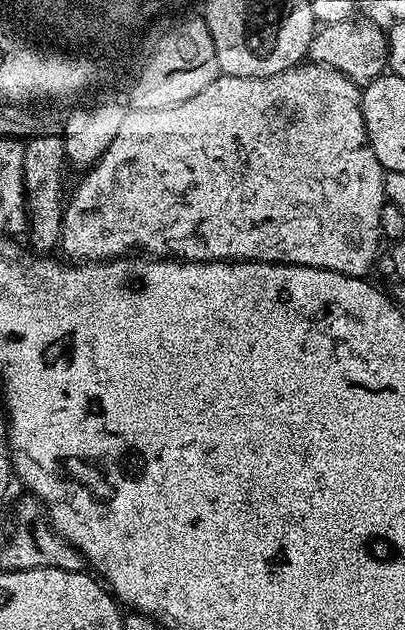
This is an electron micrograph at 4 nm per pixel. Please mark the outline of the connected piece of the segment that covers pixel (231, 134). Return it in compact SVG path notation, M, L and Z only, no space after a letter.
M302 62L296 68L288 68L279 74L271 74L270 76L227 76L219 74L215 78L215 82L211 82L211 86L207 86L207 90L199 90L199 94L195 94L195 98L187 98L187 102L179 102L175 106L167 106L166 108L134 108L130 107L125 113L123 123L119 125L119 134L115 134L115 139L111 141L111 146L107 146L107 150L97 159L96 164L92 165L84 173L85 176L81 180L81 185L73 192L73 197L68 197L67 203L63 208L61 217L61 242L60 251L65 251L69 256L82 256L85 262L105 262L110 258L121 258L132 248L146 248L148 255L153 258L176 258L178 260L258 260L259 262L267 262L268 264L298 264L299 266L311 266L312 268L322 268L323 270L331 270L339 274L347 274L348 276L368 277L370 274L369 267L377 260L377 247L383 244L381 235L381 227L379 226L379 214L383 210L383 206L387 202L385 199L385 169L381 167L379 158L375 158L375 154L369 145L367 138L367 130L363 122L363 114L361 113L361 93L362 89L352 84L346 76L339 74L339 70L328 68L322 64L314 64L312 62Z

